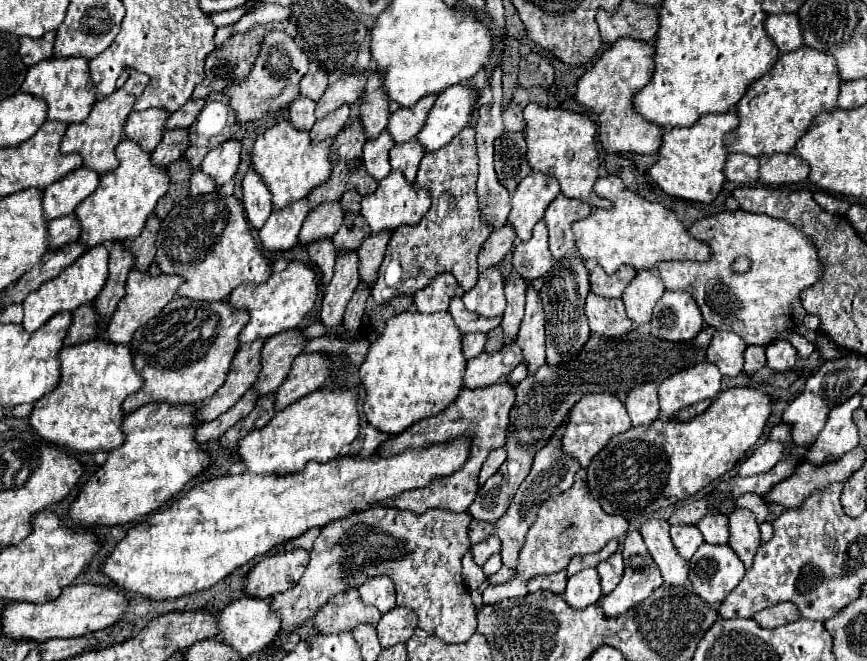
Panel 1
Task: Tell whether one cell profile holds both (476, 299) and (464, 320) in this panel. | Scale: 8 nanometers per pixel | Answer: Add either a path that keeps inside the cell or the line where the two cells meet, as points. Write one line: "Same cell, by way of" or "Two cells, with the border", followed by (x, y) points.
Two cells, with the border (462, 297), (465, 308), (467, 308), (469, 312), (478, 314), (483, 318), (502, 317)

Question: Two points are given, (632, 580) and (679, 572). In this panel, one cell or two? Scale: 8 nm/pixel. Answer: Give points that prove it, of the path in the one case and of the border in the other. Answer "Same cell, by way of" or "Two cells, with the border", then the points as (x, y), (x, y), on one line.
Two cells, with the border (639, 530), (655, 564), (660, 570), (664, 585)

